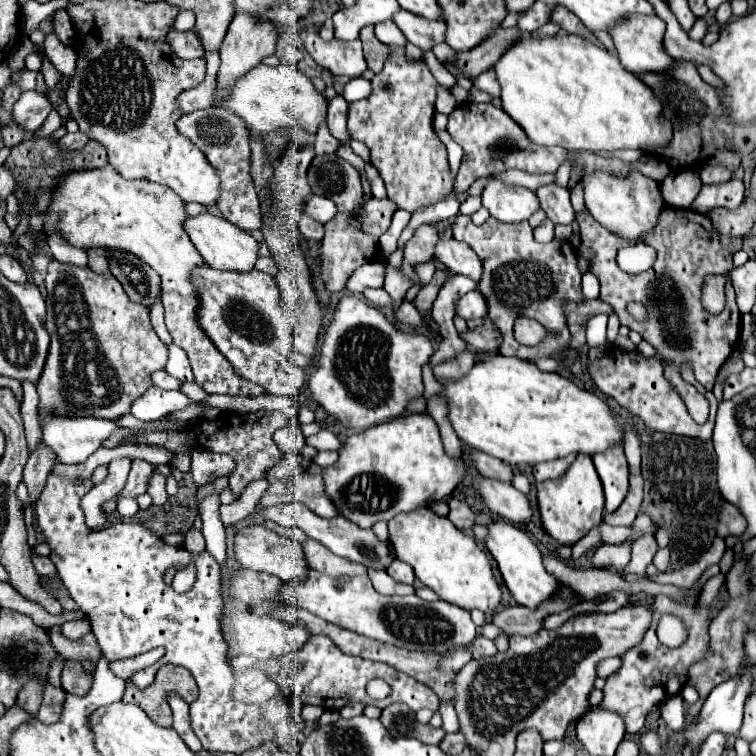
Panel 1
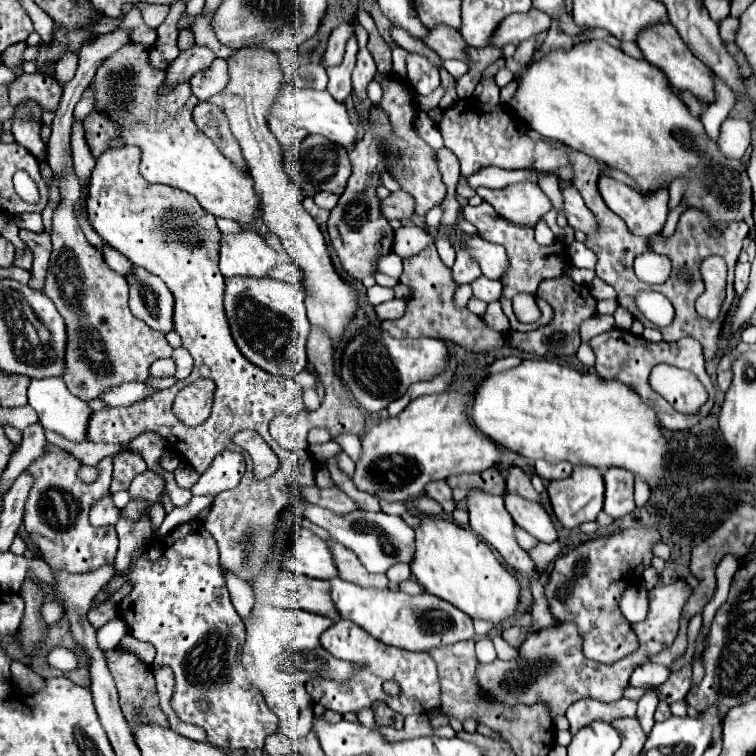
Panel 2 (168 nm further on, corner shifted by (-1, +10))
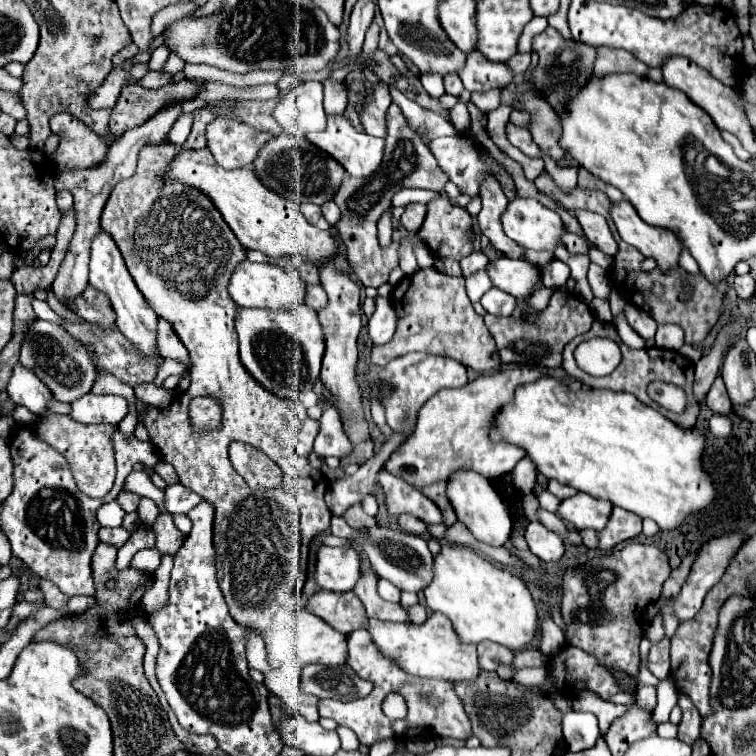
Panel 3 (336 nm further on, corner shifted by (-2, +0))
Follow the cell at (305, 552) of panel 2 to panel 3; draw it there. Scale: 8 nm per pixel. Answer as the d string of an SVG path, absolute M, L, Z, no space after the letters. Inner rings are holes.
M323 546L317 554L315 580L323 590L349 592L361 576L361 556L351 546Z

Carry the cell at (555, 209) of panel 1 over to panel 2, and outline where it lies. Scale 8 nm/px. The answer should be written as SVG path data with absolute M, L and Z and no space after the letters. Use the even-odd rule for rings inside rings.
M568 184L562 188L562 198L564 198L564 204L562 204L562 212L566 214L568 218L568 224L574 228L574 230L582 230L582 232L592 232L596 230L596 220L592 218L592 212L586 208L584 200L580 198L580 192Z

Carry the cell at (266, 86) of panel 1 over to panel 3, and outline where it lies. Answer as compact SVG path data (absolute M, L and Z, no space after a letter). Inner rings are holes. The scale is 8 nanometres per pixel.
M329 116L329 124L325 132L313 132L307 138L311 144L315 144L317 148L321 148L323 152L327 152L329 156L333 156L349 176L353 178L369 178L377 172L381 160L383 160L383 138L373 138L365 132L357 132L351 122L345 116Z

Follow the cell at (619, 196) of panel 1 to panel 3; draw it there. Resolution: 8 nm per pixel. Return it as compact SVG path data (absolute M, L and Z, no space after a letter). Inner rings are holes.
M627 200L613 204L611 218L621 240L633 244L645 258L653 258L661 272L669 272L679 266L681 244L673 232L645 224Z

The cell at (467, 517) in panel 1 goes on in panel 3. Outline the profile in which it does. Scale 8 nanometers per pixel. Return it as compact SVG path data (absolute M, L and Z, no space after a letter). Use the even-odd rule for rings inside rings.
M377 474L377 480L379 480L379 486L383 486L385 508L387 508L387 514L389 514L391 518L397 518L397 516L401 516L401 514L411 514L411 516L423 520L425 524L441 524L441 522L443 522L441 510L439 510L427 496L423 496L417 488L411 488L405 480L395 478L393 474L391 474L391 478L389 478L389 476L387 476L387 478L379 478L379 474Z

